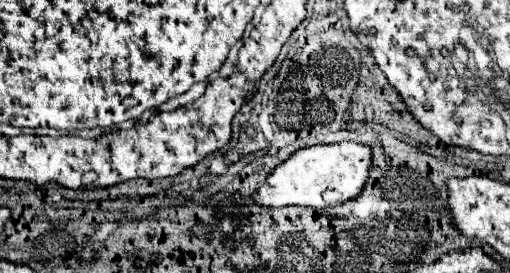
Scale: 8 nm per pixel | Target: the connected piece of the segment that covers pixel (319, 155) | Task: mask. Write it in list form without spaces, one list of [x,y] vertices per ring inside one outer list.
[[[338,142],[322,144],[294,152],[284,164],[268,176],[266,184],[254,194],[254,200],[260,206],[282,208],[282,206],[310,206],[310,208],[328,208],[348,202],[360,196],[372,166],[372,150],[366,144],[358,142]]]

